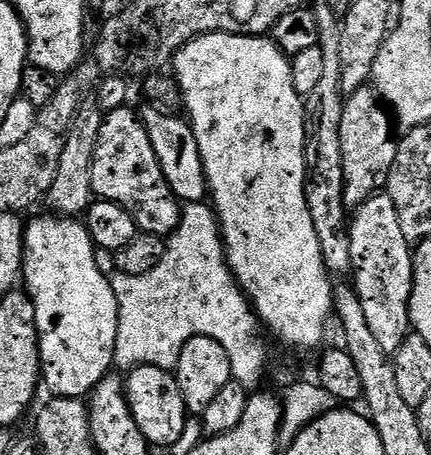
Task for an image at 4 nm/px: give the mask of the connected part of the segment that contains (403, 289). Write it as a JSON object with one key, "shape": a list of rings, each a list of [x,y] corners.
{"shape":[[[375,193],[366,203],[359,207],[350,223],[351,272],[352,286],[359,295],[363,305],[364,318],[371,329],[376,343],[386,356],[393,357],[404,345],[407,335],[411,334],[410,298],[414,292],[414,256],[411,244],[404,237],[404,229],[400,225],[400,217],[394,208],[392,197],[388,193]]]}

